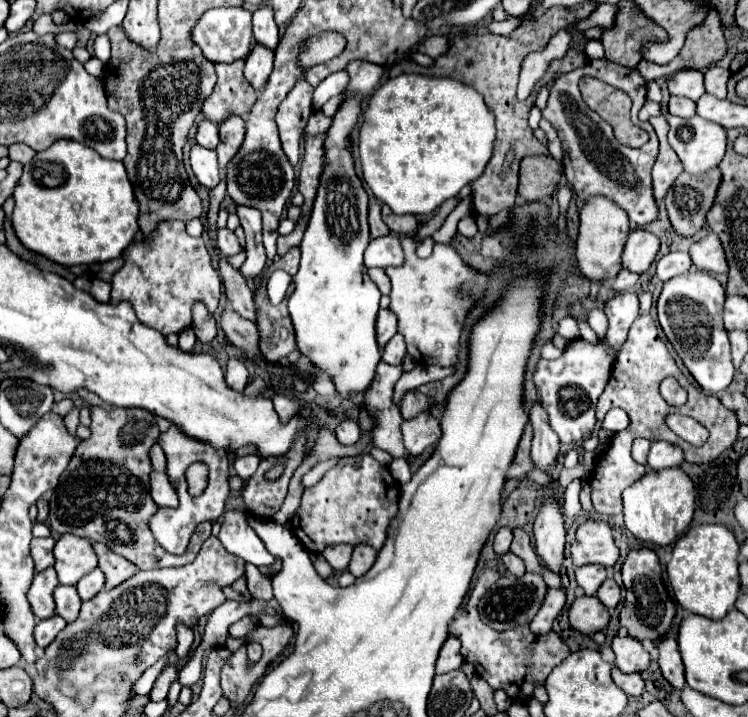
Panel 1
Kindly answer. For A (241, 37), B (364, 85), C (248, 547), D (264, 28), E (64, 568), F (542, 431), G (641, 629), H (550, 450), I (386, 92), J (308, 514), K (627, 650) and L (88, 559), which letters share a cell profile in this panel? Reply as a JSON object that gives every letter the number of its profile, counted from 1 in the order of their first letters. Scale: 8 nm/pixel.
{"A":1,"B":2,"C":3,"D":4,"E":5,"F":6,"G":7,"H":6,"I":8,"J":9,"K":10,"L":5}

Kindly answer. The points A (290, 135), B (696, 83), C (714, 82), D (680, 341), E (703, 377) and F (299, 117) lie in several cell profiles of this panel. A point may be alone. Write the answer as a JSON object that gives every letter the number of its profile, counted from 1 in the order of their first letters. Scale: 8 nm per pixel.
{"A":1,"B":2,"C":3,"D":4,"E":4,"F":1}

